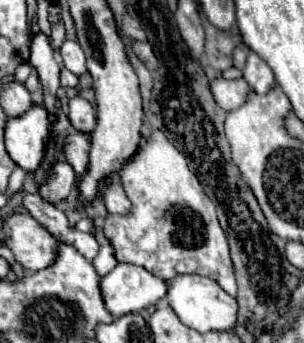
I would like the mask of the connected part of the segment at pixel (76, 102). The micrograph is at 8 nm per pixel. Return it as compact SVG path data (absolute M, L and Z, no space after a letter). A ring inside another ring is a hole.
M79 96L71 98L69 100L69 120L75 130L91 134L97 126L97 110L91 102L87 102Z

